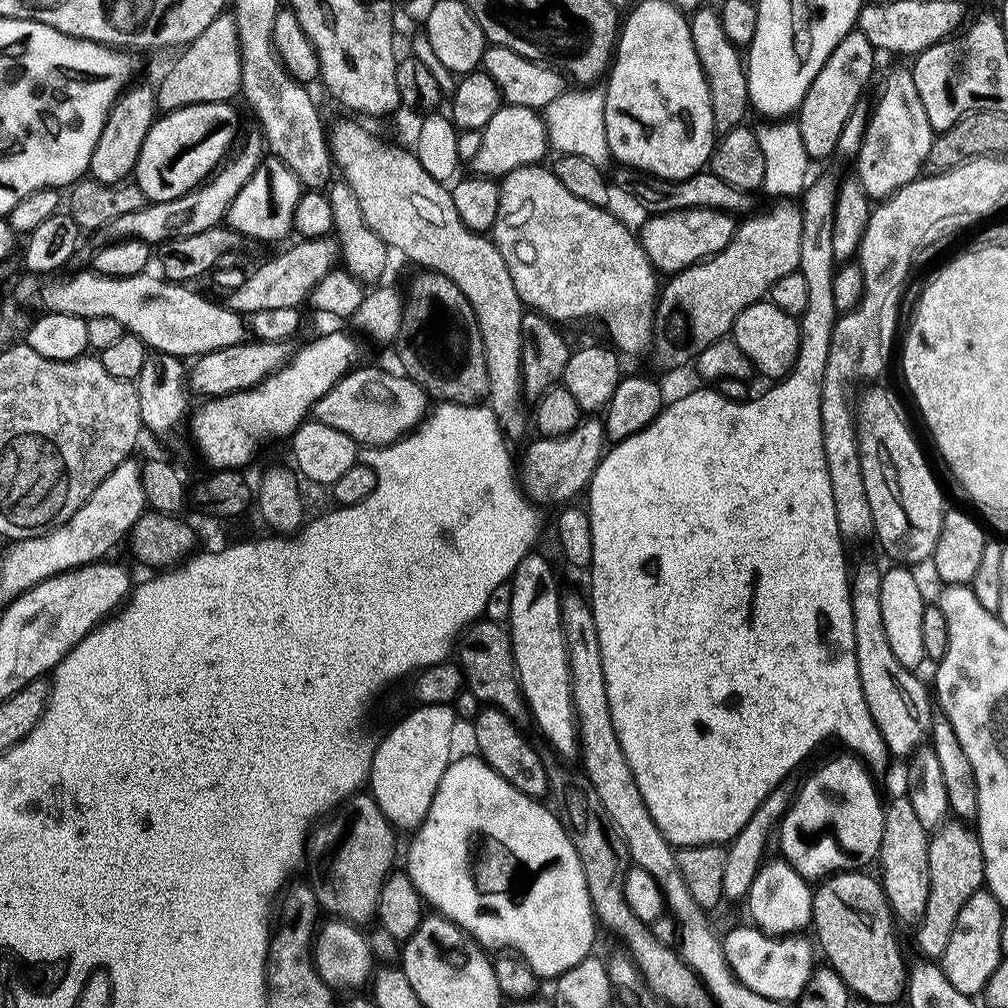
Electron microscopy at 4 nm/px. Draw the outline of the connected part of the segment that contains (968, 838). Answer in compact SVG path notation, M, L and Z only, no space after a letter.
M949 822L935 833L930 840L930 902L922 914L920 933L916 944L920 947L921 957L936 962L944 957L958 922L958 914L974 894L985 887L986 862L982 854L979 835L972 832L967 823Z

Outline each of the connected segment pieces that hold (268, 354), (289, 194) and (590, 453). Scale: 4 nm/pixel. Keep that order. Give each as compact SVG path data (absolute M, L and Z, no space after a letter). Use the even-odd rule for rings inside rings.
M259 340L252 342L252 344L236 342L232 347L199 357L188 374L189 389L204 396L202 398L219 398L232 395L233 392L248 391L263 382L266 377L275 375L280 369L287 367L291 361L292 349L290 350L289 343Z
M275 158L265 159L229 209L227 227L239 232L249 241L261 240L264 244L276 244L288 235L293 235L293 220L301 197L300 179L282 161Z
M584 418L574 431L565 436L536 440L522 462L520 484L524 494L537 505L550 503L568 506L575 501L572 500L575 496L583 497L591 488L594 474L606 455L603 419Z

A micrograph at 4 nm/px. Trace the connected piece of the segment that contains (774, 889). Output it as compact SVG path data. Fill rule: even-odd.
M782 858L769 859L760 865L760 873L754 878L754 886L746 901L751 923L768 936L798 936L812 928L814 910L814 888L809 881L794 870ZM807 930L807 931L806 931Z

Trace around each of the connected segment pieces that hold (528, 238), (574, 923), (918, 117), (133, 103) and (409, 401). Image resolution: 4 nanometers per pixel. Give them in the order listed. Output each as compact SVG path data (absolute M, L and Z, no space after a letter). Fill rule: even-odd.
M545 165L523 167L522 170L506 176L501 183L498 219L492 231L492 241L509 264L510 274L513 275L521 302L531 311L538 312L541 316L546 316L553 322L600 319L608 327L608 332L612 335L613 340L611 343L617 353L623 354L625 357L627 357L626 355L640 356L651 346L652 340L654 344L654 333L658 328L658 284L656 288L658 273L656 267L652 264L652 259L646 254L643 243L638 239L637 233L635 236L618 217L611 216L610 213L611 211L608 208L590 206L590 202L582 202L582 198L574 198L574 194L570 194L565 187L561 186L561 180L558 179L555 171L552 171L549 167Z
M471 754L465 760L453 759L451 766L446 770L442 778L442 786L438 786L438 794L434 794L434 802L430 806L430 814L424 820L422 827L416 829L411 837L412 845L408 848L408 865L406 871L414 886L420 891L425 905L444 916L450 922L454 922L462 931L472 936L480 947L500 954L507 950L509 953L518 955L530 965L541 978L558 978L574 966L593 955L596 944L596 928L598 921L596 911L590 902L590 890L586 882L586 874L582 870L582 862L578 858L578 850L574 850L574 842L570 842L567 827L562 823L559 815L555 816L545 805L538 800L531 800L526 794L522 794L506 778L502 778L489 766L479 755Z
M896 72L884 84L876 112L871 113L864 145L858 157L858 181L873 201L884 202L903 193L909 184L921 179L923 168L930 158L932 143L937 133L932 130L932 119L922 106L917 77L908 72Z
M151 87L135 88L125 91L116 101L112 113L108 115L106 130L102 130L102 138L98 138L90 169L91 179L98 183L123 185L135 173L146 138L158 119L155 91Z
M378 368L355 369L315 405L313 417L317 423L346 434L357 445L366 445L366 448L399 443L419 429L430 410L430 397L424 388L407 376L400 376Z

